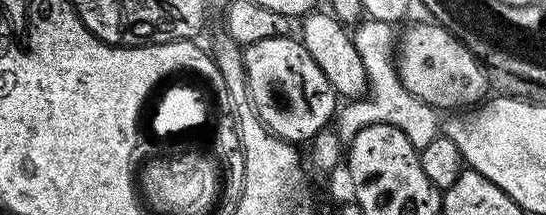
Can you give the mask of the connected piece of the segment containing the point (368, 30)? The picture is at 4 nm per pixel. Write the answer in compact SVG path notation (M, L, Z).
M370 17L364 18L354 26L355 48L365 68L367 89L366 97L344 102L333 117L333 129L344 145L350 144L361 129L371 124L387 124L401 129L416 150L425 148L439 134L436 108L413 97L400 81L395 62L397 43L397 31L395 30L392 24Z

